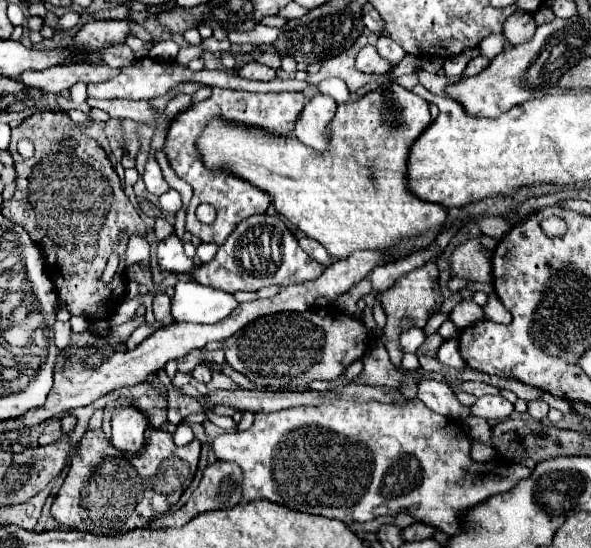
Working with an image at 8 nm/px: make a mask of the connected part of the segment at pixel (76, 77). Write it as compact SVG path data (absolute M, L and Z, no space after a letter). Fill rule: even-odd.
M54 65L42 71L26 71L20 73L16 79L24 81L24 85L30 85L34 89L40 89L42 93L56 93L60 95L64 89L70 89L74 83L102 83L112 77L116 77L120 69L108 67L108 65Z

